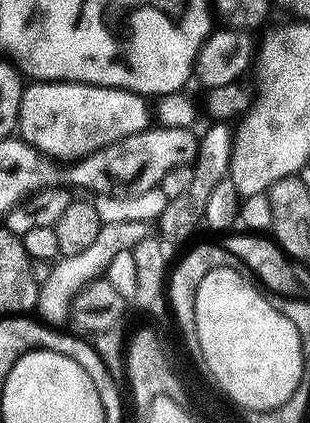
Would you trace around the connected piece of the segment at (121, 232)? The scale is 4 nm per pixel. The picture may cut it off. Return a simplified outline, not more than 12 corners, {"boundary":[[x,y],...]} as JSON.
{"boundary":[[146,222],[102,223],[99,240],[46,271],[37,308],[63,324],[75,298],[104,277],[117,252],[149,234]]}

